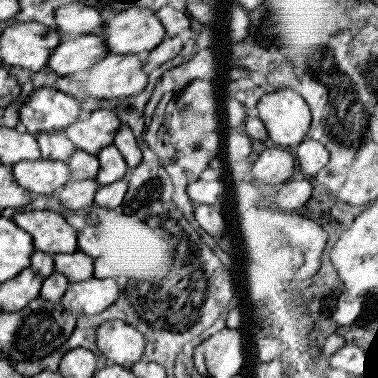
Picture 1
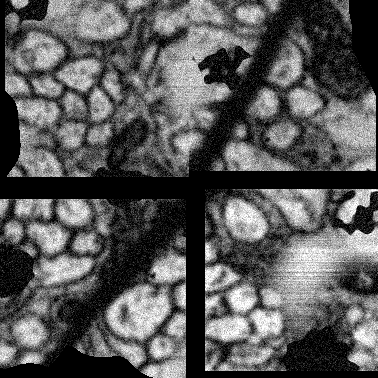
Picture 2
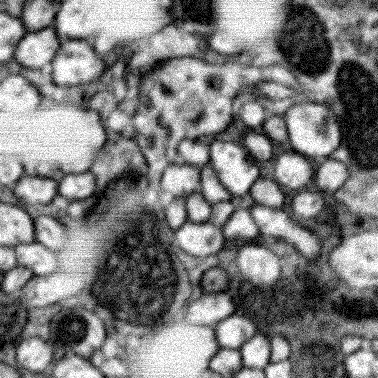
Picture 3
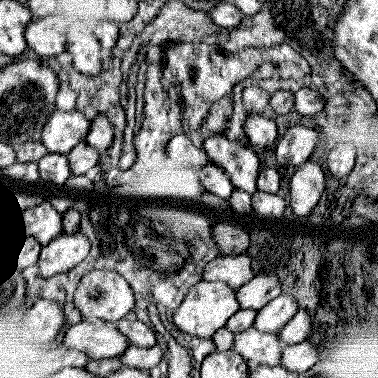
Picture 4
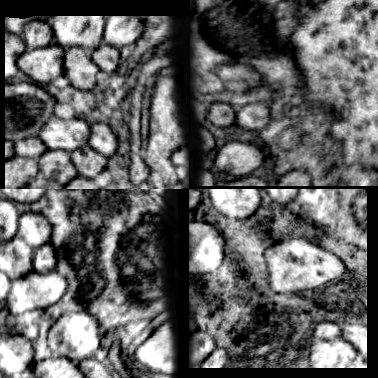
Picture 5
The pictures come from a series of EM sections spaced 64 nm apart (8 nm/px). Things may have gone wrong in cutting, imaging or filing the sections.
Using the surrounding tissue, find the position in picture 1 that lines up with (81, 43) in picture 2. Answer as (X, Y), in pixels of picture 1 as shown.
(93, 97)

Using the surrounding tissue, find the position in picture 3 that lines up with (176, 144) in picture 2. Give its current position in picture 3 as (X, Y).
(168, 184)

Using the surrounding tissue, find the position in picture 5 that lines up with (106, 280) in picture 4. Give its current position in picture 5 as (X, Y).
(82, 321)

